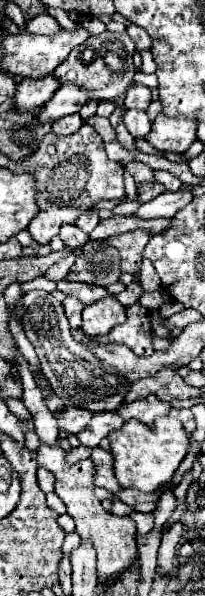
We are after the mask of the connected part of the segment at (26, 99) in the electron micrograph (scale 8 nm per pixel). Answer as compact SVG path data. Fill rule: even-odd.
M54 75L42 77L42 79L20 79L18 91L16 91L16 111L30 111L34 107L44 105L52 99L52 95L60 89L60 81Z

